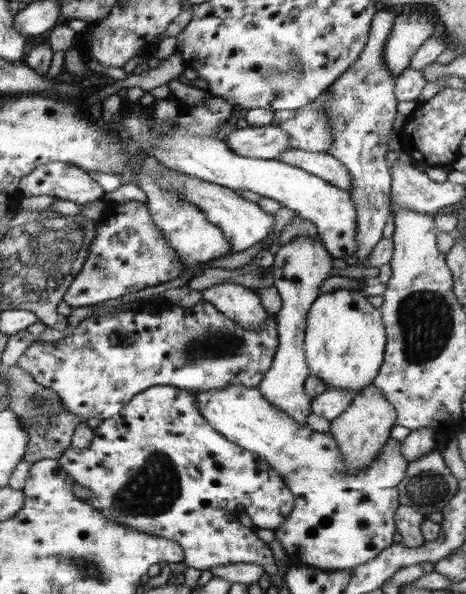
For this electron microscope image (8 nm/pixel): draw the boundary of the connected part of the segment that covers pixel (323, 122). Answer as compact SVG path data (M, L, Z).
M326 92L310 105L297 110L294 118L277 123L282 130L286 130L286 134L296 138L299 149L314 153L328 153L332 134L328 128L328 117L323 106L330 97L332 96Z

